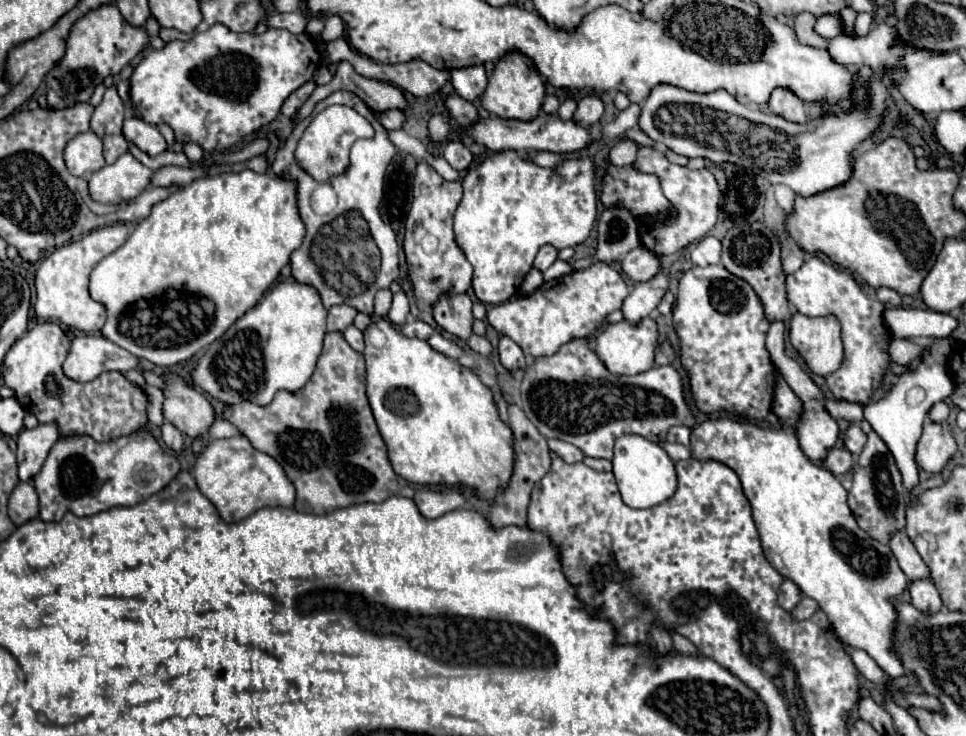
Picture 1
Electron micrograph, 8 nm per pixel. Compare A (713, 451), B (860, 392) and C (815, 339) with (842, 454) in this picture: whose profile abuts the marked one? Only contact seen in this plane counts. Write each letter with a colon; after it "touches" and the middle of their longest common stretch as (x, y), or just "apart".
A: touches (830, 471)
B: apart
C: apart

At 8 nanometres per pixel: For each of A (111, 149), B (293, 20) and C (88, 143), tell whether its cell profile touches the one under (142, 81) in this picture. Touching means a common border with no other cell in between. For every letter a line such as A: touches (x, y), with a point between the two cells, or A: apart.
A: apart
B: touches (287, 29)
C: apart

